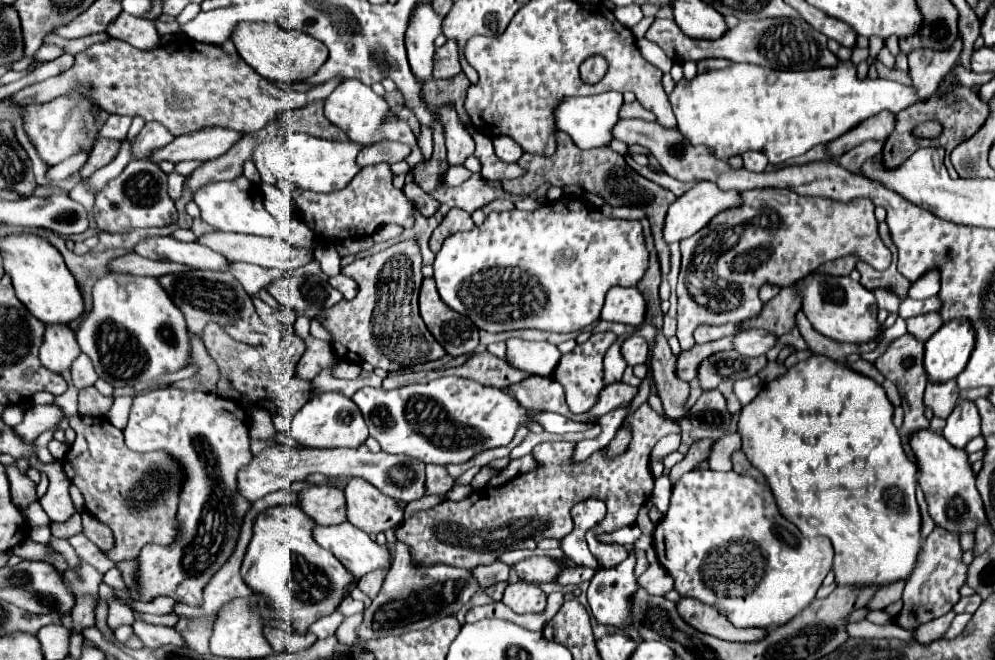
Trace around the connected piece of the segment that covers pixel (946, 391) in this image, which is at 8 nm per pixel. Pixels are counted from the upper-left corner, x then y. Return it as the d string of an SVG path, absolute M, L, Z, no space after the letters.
M949 379L945 383L929 383L925 389L925 405L933 409L933 413L941 419L945 419L957 405L959 399L959 387L955 379Z

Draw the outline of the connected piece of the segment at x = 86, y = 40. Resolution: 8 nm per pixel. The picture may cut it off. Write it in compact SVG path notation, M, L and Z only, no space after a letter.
M103 33L103 35L89 35L89 37L81 37L81 39L69 41L69 39L63 39L63 37L59 37L59 35L51 35L49 39L45 39L45 43L55 43L55 45L59 45L59 47L63 47L67 53L77 55L77 53L81 53L83 49L87 49L89 45L93 45L93 43L97 43L97 41L105 41L105 39L111 39L111 37L109 37L107 33Z

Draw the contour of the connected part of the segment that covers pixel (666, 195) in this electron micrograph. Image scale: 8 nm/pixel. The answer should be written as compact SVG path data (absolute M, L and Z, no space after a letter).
M563 131L557 133L557 153L551 157L541 157L541 155L529 155L523 153L523 157L519 159L519 165L527 169L527 175L521 179L513 179L513 181L503 181L503 187L509 193L515 195L529 195L533 193L539 185L549 183L549 185L557 185L557 187L567 187L567 185L577 185L589 193L601 195L605 199L605 203L609 205L627 205L627 207L641 207L647 213L647 219L651 223L651 231L655 237L655 247L659 253L659 263L661 263L661 271L663 275L669 273L671 269L671 261L669 261L669 245L663 239L663 225L665 225L665 215L669 205L677 199L671 191L659 187L657 183L641 177L637 171L633 171L625 159L615 153L609 147L601 147L597 151L581 151L571 139L569 135L565 135Z

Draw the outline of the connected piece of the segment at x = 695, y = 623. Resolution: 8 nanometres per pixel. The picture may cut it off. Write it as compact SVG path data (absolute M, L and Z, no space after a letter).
M681 597L675 605L677 605L677 613L681 615L681 619L685 623L689 623L693 629L707 633L707 635L713 635L717 639L749 641L751 643L751 641L765 637L765 631L761 631L761 629L737 629L715 607L705 605L697 599Z

